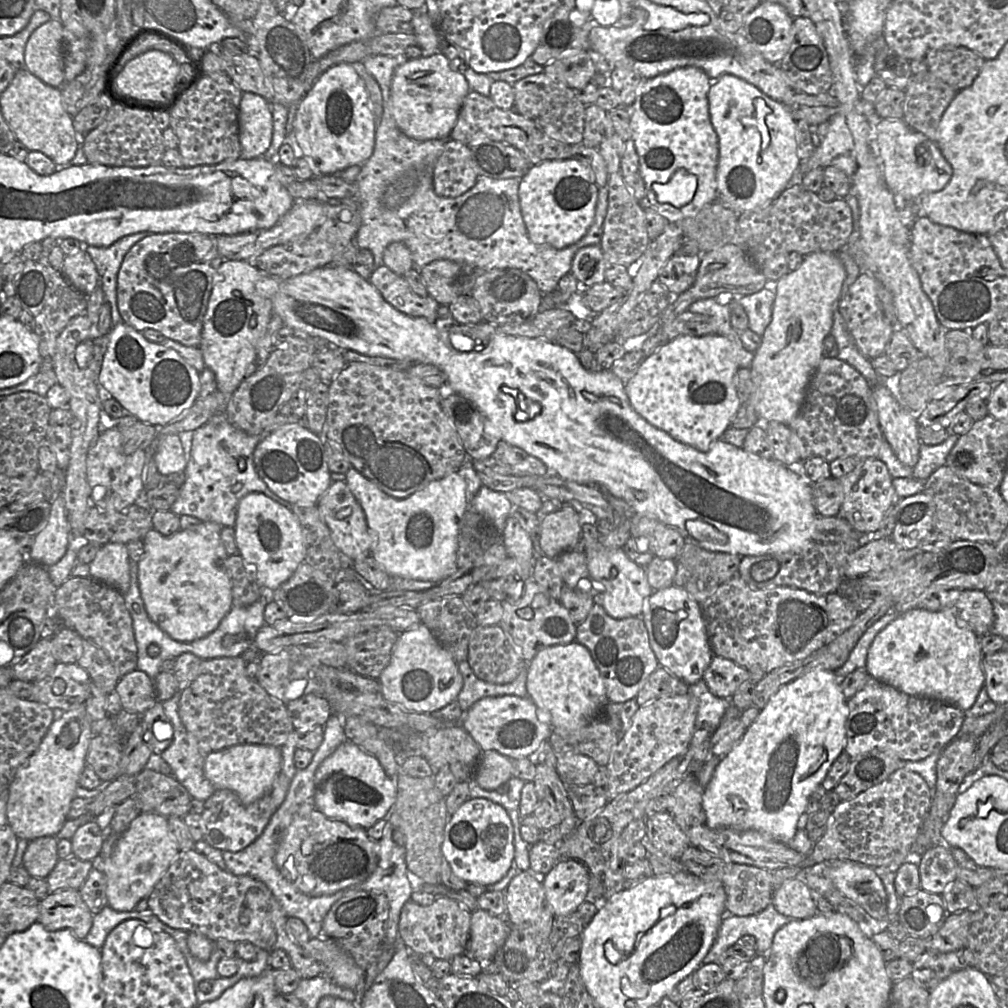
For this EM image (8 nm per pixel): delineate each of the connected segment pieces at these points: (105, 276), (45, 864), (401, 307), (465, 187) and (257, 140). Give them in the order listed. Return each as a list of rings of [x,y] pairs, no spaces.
[[[145,231],[127,235],[107,247],[83,245],[96,265],[105,300],[111,306],[112,327],[123,321],[117,305],[117,276],[122,261],[136,242],[150,234]]]
[[[44,836],[29,841],[23,855],[22,866],[30,876],[47,878],[59,860],[57,843],[56,836]]]
[[[386,266],[374,269],[369,277],[370,283],[381,293],[383,298],[400,312],[412,317],[424,317],[435,323],[440,304],[430,295],[417,295],[403,276]]]
[[[447,139],[434,168],[435,193],[442,197],[461,196],[475,185],[477,178],[470,147]]]
[[[243,92],[238,109],[239,140],[243,159],[263,157],[273,133],[271,104],[262,96]]]

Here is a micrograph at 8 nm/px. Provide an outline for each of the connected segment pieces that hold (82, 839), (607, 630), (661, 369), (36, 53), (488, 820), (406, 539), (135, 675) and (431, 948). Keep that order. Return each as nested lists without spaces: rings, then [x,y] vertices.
[[[96,821],[80,826],[71,839],[72,853],[83,861],[93,861],[99,857],[104,832]]]
[[[595,602],[587,618],[577,626],[576,640],[590,651],[604,681],[609,702],[624,703],[635,699],[647,678],[659,667],[657,658],[650,646],[649,635],[642,617],[614,619],[606,613],[598,602]]]
[[[708,334],[702,336],[680,336],[660,347],[655,353],[648,356],[640,365],[637,373],[631,378],[626,386],[626,394],[633,409],[642,416],[647,422],[654,427],[668,433],[675,440],[678,440],[686,445],[689,445],[699,451],[706,452],[711,445],[718,439],[722,438],[724,432],[729,428],[732,417],[740,408],[741,402],[734,385],[734,376],[739,370],[739,366],[734,357],[734,345],[723,335]]]
[[[51,19],[32,33],[25,47],[25,69],[55,88],[61,88],[65,80],[63,31],[60,19]]]
[[[469,798],[450,816],[441,850],[457,877],[468,884],[488,886],[500,881],[513,865],[513,837],[511,819],[501,805],[485,798]]]
[[[351,467],[345,482],[361,505],[373,535],[372,556],[390,576],[441,582],[458,569],[461,522],[469,509],[465,480],[458,472],[431,481],[410,496],[396,499]]]
[[[138,669],[122,676],[115,691],[122,709],[142,715],[157,701],[155,683],[145,672]]]
[[[435,897],[435,901],[429,906],[408,901],[402,907],[399,916],[399,939],[414,956],[432,954],[436,960],[451,961],[456,956],[466,953],[471,913],[447,897]]]

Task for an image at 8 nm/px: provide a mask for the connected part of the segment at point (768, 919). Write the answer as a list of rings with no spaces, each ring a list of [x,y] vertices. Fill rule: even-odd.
[[[772,904],[755,915],[735,916],[726,914],[703,963],[720,963],[723,952],[738,943],[739,939],[745,935],[755,937],[756,951],[759,955],[767,955],[772,947],[776,932],[792,920],[794,919],[780,914]]]

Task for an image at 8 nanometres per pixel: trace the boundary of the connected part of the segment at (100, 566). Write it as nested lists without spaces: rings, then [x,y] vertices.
[[[107,543],[101,545],[94,560],[89,563],[90,577],[115,588],[122,595],[130,587],[130,558],[127,545]]]

